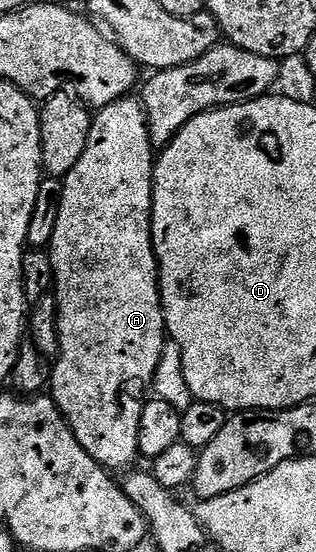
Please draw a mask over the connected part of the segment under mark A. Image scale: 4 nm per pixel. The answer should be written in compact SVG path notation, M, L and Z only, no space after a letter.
M128 95L108 106L97 109L92 116L84 154L80 154L80 162L76 162L76 166L72 166L72 170L62 180L64 202L60 202L60 218L56 218L56 234L52 234L52 242L48 249L54 271L52 295L58 301L58 360L54 363L54 373L50 376L48 392L54 405L61 410L62 417L72 430L76 442L80 442L80 446L84 446L86 453L107 470L129 469L133 465L130 463L136 458L139 459L140 414L143 403L154 383L161 352L168 341L166 319L162 313L162 289L158 286L158 259L154 253L154 239L150 229L152 206L154 205L155 159L156 149L150 140L150 128L146 125L146 109L143 108L141 99Z

